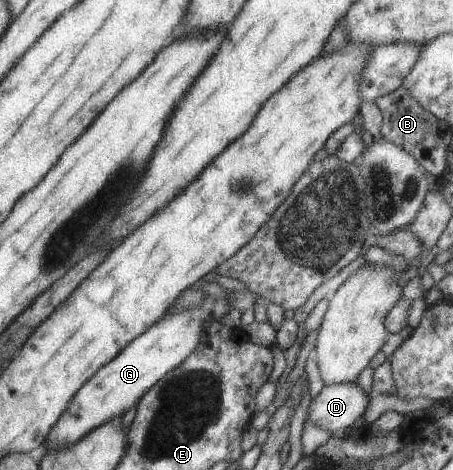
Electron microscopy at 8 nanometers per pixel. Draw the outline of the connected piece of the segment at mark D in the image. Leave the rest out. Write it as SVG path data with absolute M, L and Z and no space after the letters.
M331 383L323 386L310 401L306 420L331 434L340 433L363 416L370 396L355 383Z

